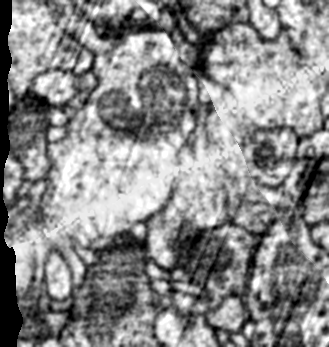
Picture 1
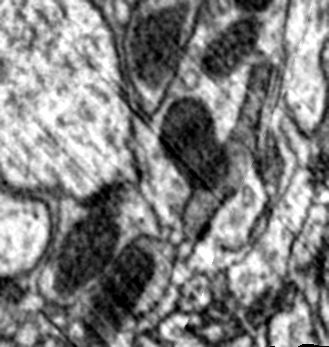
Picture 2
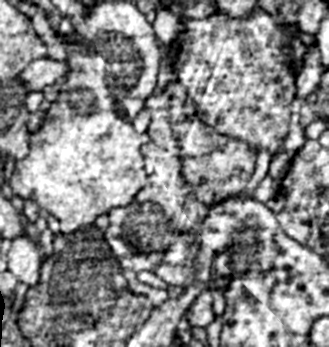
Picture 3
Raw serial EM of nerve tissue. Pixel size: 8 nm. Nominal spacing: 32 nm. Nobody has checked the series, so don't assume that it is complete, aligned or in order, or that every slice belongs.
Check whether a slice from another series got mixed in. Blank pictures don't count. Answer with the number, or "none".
2

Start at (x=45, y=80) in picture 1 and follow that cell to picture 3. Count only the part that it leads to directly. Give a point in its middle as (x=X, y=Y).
(x=41, y=73)

